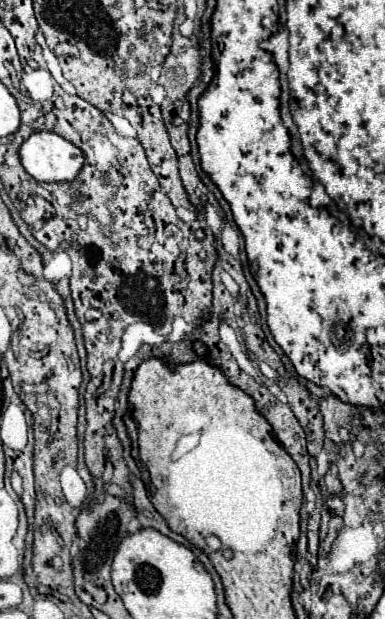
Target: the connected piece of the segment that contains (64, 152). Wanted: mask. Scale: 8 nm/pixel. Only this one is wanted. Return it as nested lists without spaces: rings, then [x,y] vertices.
[[[42,130],[22,144],[20,160],[38,182],[72,182],[84,166],[84,152],[62,136]]]

